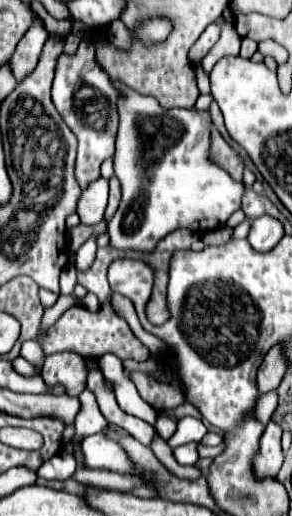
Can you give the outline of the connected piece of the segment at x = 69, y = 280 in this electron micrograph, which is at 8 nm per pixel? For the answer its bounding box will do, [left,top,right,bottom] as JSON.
[60,266,76,294]

